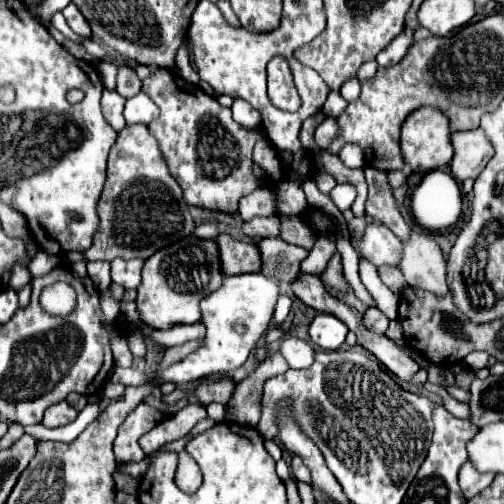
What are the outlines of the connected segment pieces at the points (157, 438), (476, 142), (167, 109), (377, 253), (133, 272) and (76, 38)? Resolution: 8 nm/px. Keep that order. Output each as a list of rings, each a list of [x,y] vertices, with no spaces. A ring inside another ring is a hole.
[[[200,404],[184,406],[182,410],[168,416],[164,422],[160,422],[156,428],[152,428],[148,434],[140,438],[144,454],[154,454],[162,444],[184,438],[204,418],[206,418],[206,406]]]
[[[482,128],[454,132],[452,144],[454,158],[450,162],[450,172],[458,182],[464,182],[466,178],[476,178],[494,154],[494,148],[490,146]]]
[[[158,70],[152,78],[142,80],[142,92],[146,92],[152,102],[160,108],[160,116],[148,124],[150,134],[160,142],[162,154],[166,156],[168,168],[172,176],[178,180],[180,188],[184,190],[184,200],[188,204],[214,208],[222,212],[236,212],[238,200],[254,190],[260,188],[258,178],[252,170],[252,148],[254,144],[264,138],[260,130],[250,130],[234,122],[230,108],[224,108],[218,104],[218,100],[210,94],[206,94],[198,84],[190,84],[184,78],[170,74],[170,70]]]
[[[366,228],[364,238],[358,242],[360,254],[376,268],[384,264],[398,266],[402,258],[402,242],[390,228]]]
[[[134,258],[134,260],[114,260],[112,264],[112,282],[128,288],[138,288],[140,286],[140,270],[144,266],[144,260]]]
[[[57,12],[52,16],[51,25],[59,30],[66,38],[74,42],[81,42],[83,40],[83,37],[71,31],[61,12]]]

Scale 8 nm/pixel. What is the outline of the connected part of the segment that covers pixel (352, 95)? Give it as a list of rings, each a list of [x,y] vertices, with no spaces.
[[[358,78],[348,80],[348,82],[340,88],[340,94],[342,94],[342,98],[344,98],[348,104],[350,104],[350,102],[356,102],[358,96],[360,96],[360,82],[358,82]]]

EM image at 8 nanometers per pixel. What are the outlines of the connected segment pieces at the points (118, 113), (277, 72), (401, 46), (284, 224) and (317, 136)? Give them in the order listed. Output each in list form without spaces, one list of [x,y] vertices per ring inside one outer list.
[[[104,88],[104,92],[102,92],[102,114],[104,114],[104,118],[114,126],[116,132],[120,132],[120,130],[126,126],[124,116],[122,116],[124,102],[126,102],[126,100],[124,100],[116,90]]]
[[[282,56],[268,62],[268,98],[274,106],[294,112],[301,106],[301,99],[290,74],[290,64]]]
[[[406,28],[398,38],[394,38],[394,40],[376,56],[378,66],[390,68],[390,66],[398,64],[398,62],[406,56],[408,48],[412,46],[412,34],[414,34],[414,32],[412,32],[410,28]]]
[[[280,216],[280,238],[290,244],[312,250],[316,242],[316,232],[304,222],[302,216]]]
[[[326,117],[317,127],[314,133],[314,139],[320,146],[327,146],[338,136],[338,124],[333,117]]]

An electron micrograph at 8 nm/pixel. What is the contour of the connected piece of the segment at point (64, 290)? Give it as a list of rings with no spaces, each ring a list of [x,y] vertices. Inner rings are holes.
[[[56,282],[42,290],[40,304],[52,316],[66,316],[74,310],[74,290],[66,282]]]

